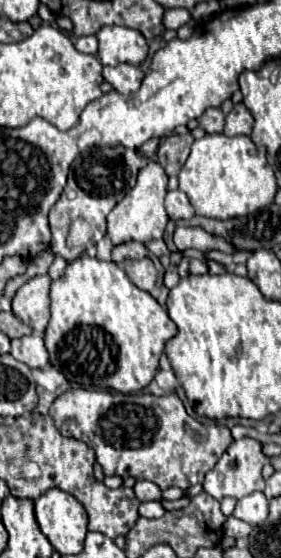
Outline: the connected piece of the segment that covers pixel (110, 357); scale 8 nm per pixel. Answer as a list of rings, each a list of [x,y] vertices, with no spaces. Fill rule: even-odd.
[[[80,256],[66,266],[64,276],[52,282],[50,288],[52,318],[44,332],[44,344],[50,352],[50,364],[60,370],[72,384],[86,390],[116,390],[132,394],[150,384],[158,370],[158,358],[164,344],[176,334],[176,324],[168,312],[144,290],[136,288],[126,272],[114,262],[102,262],[90,256]]]

